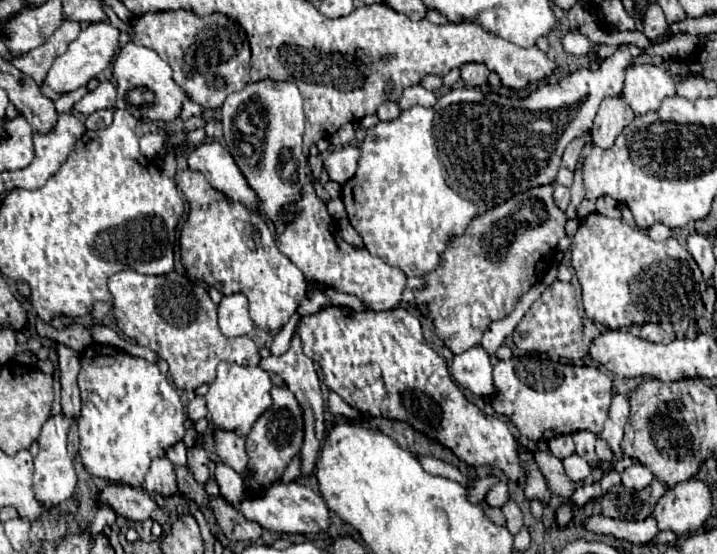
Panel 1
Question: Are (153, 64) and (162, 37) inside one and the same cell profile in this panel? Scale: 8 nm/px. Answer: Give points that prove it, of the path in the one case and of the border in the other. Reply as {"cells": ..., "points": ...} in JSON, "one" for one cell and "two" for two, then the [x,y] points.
{"cells":"two","points":[[132,41],[134,44],[152,48],[162,60],[165,60],[172,67],[172,78],[187,93],[187,99]]}

